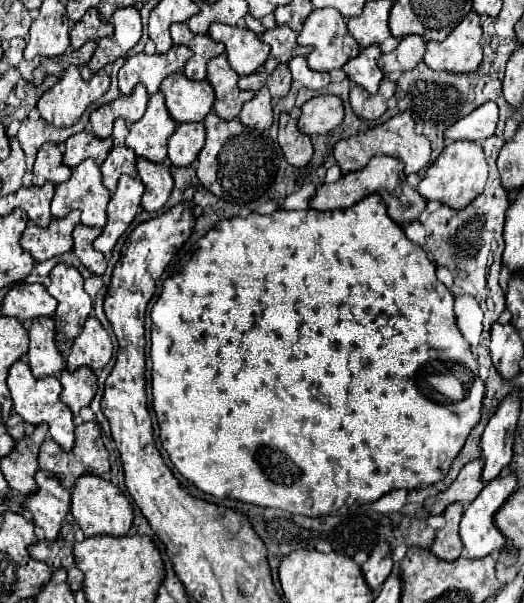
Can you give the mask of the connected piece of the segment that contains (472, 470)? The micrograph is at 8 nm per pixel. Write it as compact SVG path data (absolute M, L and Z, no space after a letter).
M478 458L478 460L472 460L470 464L466 464L458 478L450 484L450 488L446 488L444 492L440 492L438 496L430 498L426 502L426 510L430 514L442 514L446 510L446 506L454 504L454 502L462 502L462 504L470 504L484 488L484 482L480 478L482 474L482 466L484 466L484 460Z

